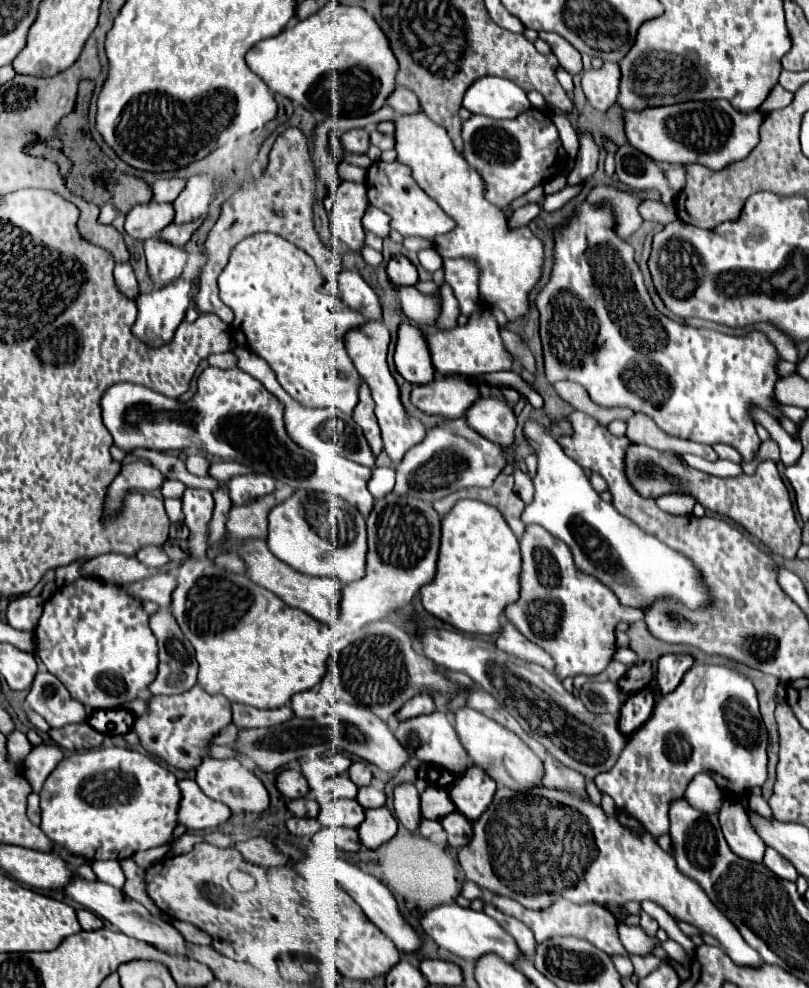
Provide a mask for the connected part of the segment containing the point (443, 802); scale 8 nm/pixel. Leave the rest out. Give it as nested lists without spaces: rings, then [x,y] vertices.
[[[429,785],[423,793],[421,793],[421,815],[425,819],[443,819],[445,815],[449,815],[453,811],[453,803],[449,803],[449,795],[447,791]]]

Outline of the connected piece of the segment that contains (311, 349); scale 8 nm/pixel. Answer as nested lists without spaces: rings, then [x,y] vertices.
[[[273,233],[253,235],[233,249],[233,255],[219,275],[217,285],[223,303],[229,305],[237,317],[239,331],[245,337],[245,347],[269,363],[277,375],[279,385],[295,401],[299,401],[303,407],[329,407],[339,409],[345,415],[353,413],[359,401],[357,387],[361,385],[361,375],[345,351],[343,335],[353,329],[353,323],[363,323],[365,319],[359,311],[351,309],[333,289],[329,289],[327,279],[321,279],[317,265],[303,249]]]

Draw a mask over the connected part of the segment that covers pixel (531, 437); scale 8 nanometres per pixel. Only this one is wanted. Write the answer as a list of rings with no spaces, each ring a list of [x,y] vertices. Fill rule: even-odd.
[[[527,419],[523,433],[539,459],[537,475],[533,479],[535,497],[525,505],[521,515],[525,525],[541,525],[553,537],[565,541],[575,555],[577,567],[601,579],[601,583],[613,589],[621,603],[629,607],[645,609],[663,595],[679,599],[689,609],[705,607],[709,603],[709,591],[705,583],[701,583],[693,563],[653,535],[637,529],[637,525],[619,515],[611,503],[603,503],[591,487],[585,471],[569,459],[553,439],[549,425]]]

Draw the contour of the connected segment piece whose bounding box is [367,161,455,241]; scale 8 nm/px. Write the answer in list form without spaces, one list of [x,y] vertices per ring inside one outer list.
[[[375,161],[367,169],[367,189],[369,189],[369,201],[383,209],[391,217],[391,229],[399,231],[403,237],[421,237],[433,241],[437,235],[449,233],[455,229],[455,221],[439,207],[435,199],[431,199],[411,177],[411,171],[407,165],[401,165],[399,161],[385,163]]]

